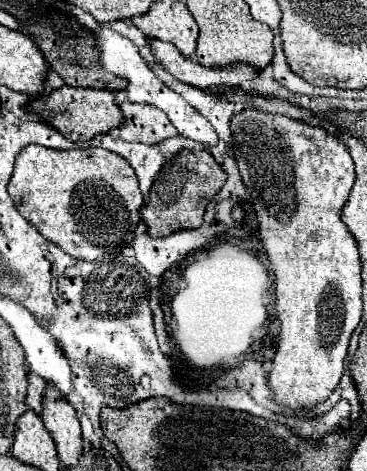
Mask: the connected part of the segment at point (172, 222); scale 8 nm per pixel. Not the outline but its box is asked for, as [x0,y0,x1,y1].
[142,150,226,238]

